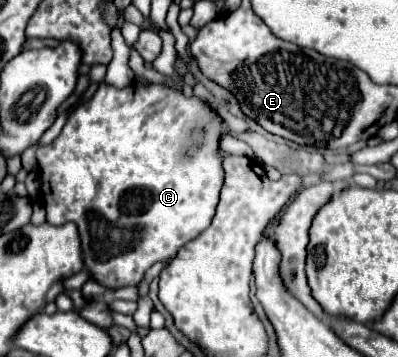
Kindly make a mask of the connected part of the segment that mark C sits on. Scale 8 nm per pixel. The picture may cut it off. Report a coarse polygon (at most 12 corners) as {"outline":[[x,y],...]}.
{"outline":[[101,82],[37,150],[47,222],[135,286],[213,222],[223,118]]}

